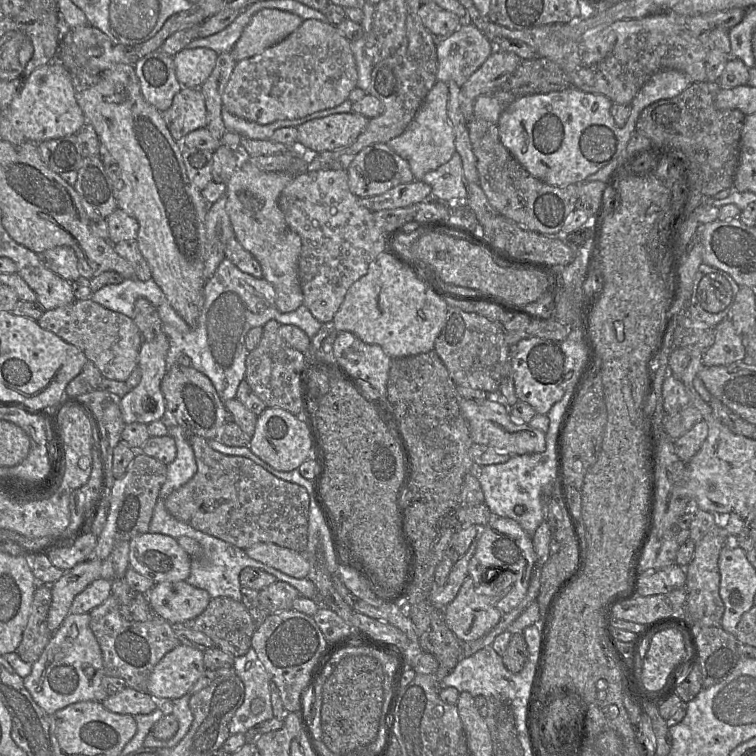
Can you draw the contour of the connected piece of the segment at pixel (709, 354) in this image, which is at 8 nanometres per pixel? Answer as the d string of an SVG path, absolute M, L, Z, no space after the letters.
M726 318L715 328L715 341L704 353L703 366L729 365L745 360L747 355L744 340L737 334L731 320Z

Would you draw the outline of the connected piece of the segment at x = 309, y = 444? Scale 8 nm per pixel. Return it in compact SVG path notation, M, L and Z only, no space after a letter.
M266 408L258 417L249 449L277 471L290 472L314 455L314 441L303 418L282 408Z

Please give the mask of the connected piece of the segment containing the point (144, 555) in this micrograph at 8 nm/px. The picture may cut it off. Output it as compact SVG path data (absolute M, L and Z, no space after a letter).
M147 532L129 541L129 567L151 579L154 584L186 581L191 571L191 558L176 539L164 534Z

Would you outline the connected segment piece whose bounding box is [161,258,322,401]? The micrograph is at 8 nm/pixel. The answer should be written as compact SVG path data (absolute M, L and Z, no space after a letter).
M224 259L219 264L214 275L206 281L204 287L204 305L196 327L187 333L181 333L169 324L162 324L162 331L168 338L169 351L167 354L167 371L177 364L180 355L191 359L191 366L206 375L212 382L217 394L222 401L236 398L238 386L245 379L246 358L248 351L245 347L245 337L248 331L255 327L264 327L270 321L276 320L280 325L294 325L304 331L312 339L322 326L313 317L308 308L302 304L289 313L281 313L276 307L276 292L274 287L263 277L255 278L240 271L230 260Z

